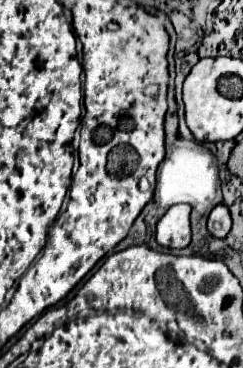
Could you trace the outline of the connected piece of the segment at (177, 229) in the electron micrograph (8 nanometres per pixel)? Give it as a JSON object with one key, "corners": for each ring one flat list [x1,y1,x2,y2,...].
{"corners":[[172,205,158,221,156,241,168,249,184,249,190,243,190,207]]}

